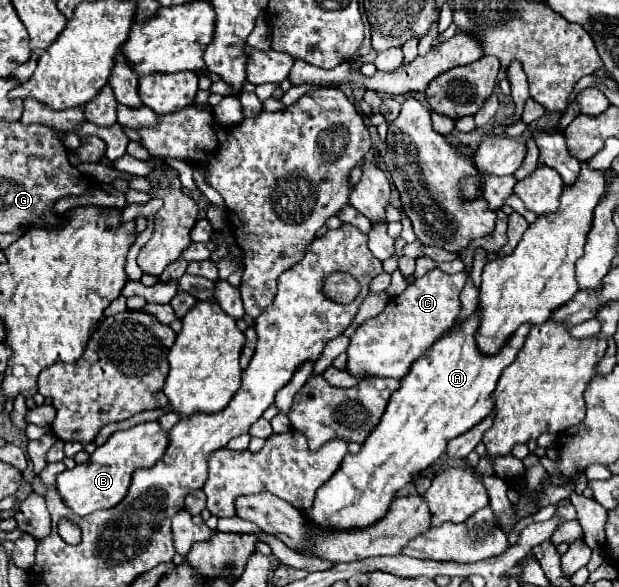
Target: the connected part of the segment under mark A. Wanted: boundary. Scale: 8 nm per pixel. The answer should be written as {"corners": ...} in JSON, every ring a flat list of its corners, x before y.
{"corners":[[479,311,473,313,467,321,463,321,459,329,453,329,445,337,435,341,431,351,427,351,423,359,413,363,409,375,401,379,401,389,391,395,379,425,363,441,359,453,347,453,339,471,325,485,317,489,313,505,307,511,303,511,309,525,315,525,317,529,343,529,343,531,367,529,375,525,379,519,387,515,389,505,395,499,397,491,403,489,415,475,419,475,429,465,433,465,445,453,449,439,463,435,465,431,469,431,473,425,477,425,481,419,485,419,491,413,491,409,495,407,493,391,497,379,501,371,507,365,511,365,513,359,517,357,531,325,521,325,497,355,483,355,477,349,475,327,479,327]]}

